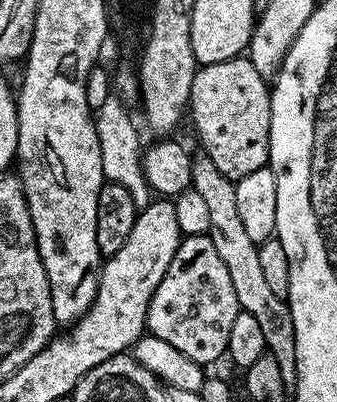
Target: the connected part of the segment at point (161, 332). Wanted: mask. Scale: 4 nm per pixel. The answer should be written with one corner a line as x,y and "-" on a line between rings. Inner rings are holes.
192,235
183,237
164,279
160,279
160,287
150,300
148,315
146,316
146,328
153,336
164,339
164,343
172,343
188,359
195,361
197,365
209,367
213,361
227,356
228,331
232,331
232,323
240,312
236,291
232,287
232,279
228,275
228,267
224,267
224,259
216,251
216,243
212,243
209,235

